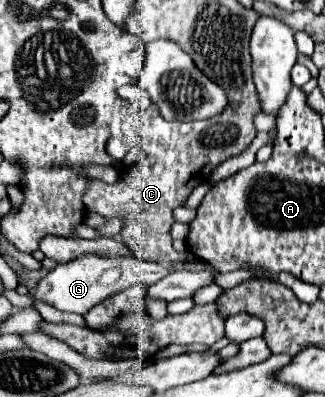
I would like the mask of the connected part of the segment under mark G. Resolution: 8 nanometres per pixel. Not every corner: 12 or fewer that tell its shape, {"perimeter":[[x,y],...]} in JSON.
{"perimeter":[[81,256],[55,266],[31,298],[87,314],[165,264]]}

